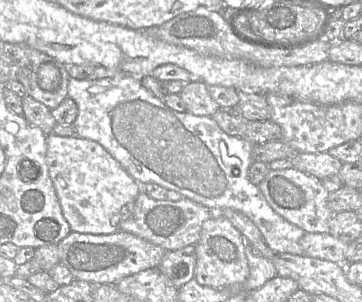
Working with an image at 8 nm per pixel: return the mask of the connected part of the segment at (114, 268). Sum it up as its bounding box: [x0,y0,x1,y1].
[58,231,168,285]

